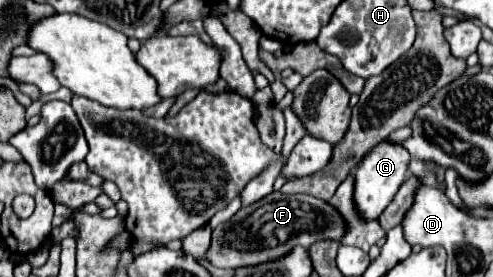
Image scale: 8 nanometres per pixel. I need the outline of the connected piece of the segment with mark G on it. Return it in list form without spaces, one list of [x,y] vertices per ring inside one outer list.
[[[383,140],[377,146],[373,146],[371,152],[363,158],[363,162],[355,172],[355,202],[365,220],[377,218],[387,208],[387,204],[393,200],[399,186],[409,176],[409,162],[411,156],[403,148],[403,144],[393,144],[389,140]]]

